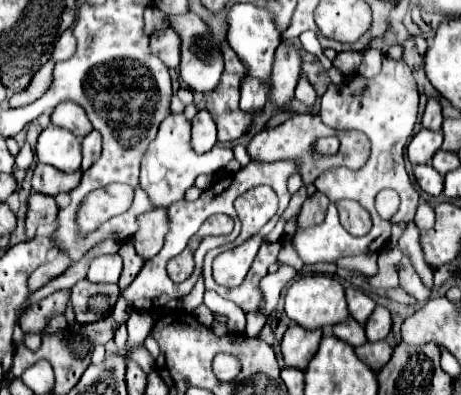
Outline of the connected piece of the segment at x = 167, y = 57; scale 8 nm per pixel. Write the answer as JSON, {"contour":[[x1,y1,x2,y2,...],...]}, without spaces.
{"contour":[[167,27,163,31,157,31,153,35,149,35,149,47,151,51,169,67,169,69,175,69,179,59,181,59,181,53,179,53,179,35]]}

